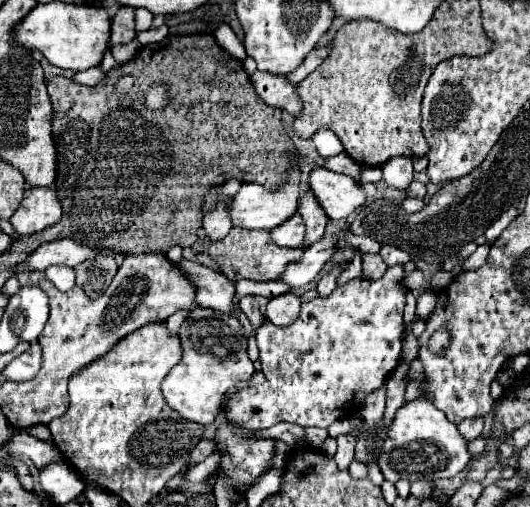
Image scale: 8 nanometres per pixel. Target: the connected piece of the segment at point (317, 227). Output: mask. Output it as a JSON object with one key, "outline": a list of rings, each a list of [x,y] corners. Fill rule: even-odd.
{"outline":[[[311,192],[305,194],[301,206],[299,206],[299,214],[303,216],[303,222],[305,222],[305,244],[303,248],[315,244],[315,240],[321,240],[323,238],[323,232],[325,232],[325,226],[327,226],[327,214],[323,212],[323,208],[319,206],[319,202],[315,200],[315,196]]]}

